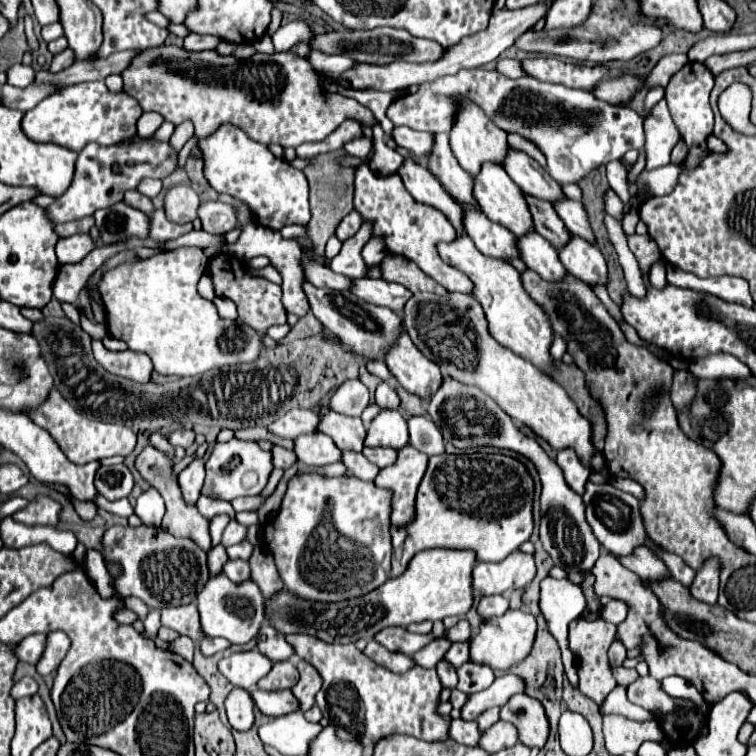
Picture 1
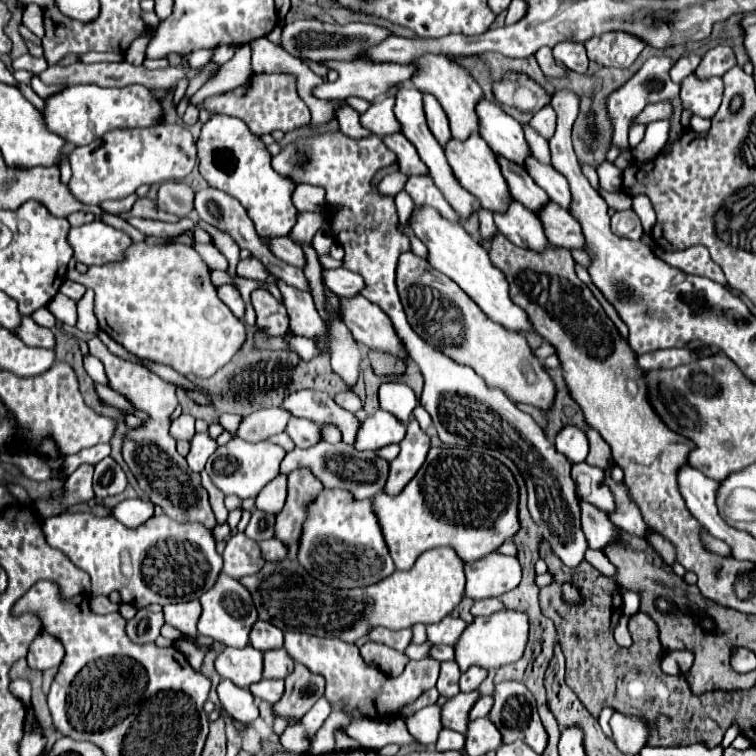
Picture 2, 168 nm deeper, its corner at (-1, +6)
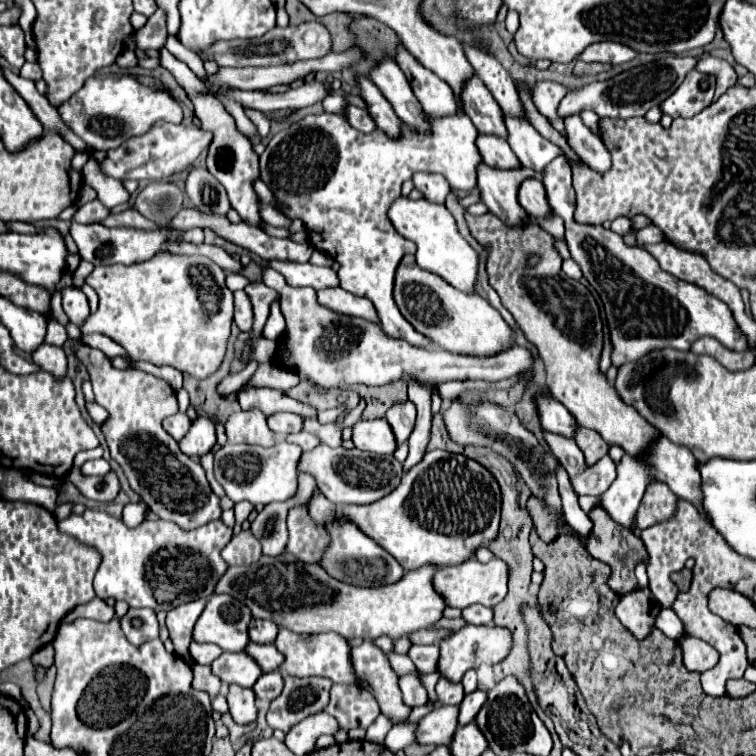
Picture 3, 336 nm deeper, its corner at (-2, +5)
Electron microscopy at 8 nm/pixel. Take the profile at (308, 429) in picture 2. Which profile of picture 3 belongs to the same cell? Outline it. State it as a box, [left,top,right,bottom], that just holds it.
[268,414,302,434]

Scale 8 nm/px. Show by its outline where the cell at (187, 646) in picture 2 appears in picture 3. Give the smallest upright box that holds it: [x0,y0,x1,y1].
[192,664,220,696]

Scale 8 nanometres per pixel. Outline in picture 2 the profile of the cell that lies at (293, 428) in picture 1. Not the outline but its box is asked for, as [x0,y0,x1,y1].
[235,407,291,441]

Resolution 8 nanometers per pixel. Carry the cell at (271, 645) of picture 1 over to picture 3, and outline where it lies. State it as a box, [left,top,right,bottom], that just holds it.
[250,618,278,644]

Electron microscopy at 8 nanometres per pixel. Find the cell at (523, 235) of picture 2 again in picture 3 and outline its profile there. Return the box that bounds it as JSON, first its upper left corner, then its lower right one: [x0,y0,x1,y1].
[478,164,543,226]

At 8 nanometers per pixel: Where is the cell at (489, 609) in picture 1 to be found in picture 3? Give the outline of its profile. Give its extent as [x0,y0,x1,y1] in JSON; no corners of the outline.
[462,604,494,624]

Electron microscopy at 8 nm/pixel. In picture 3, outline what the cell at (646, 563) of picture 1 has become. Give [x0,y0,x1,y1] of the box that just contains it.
[558,468,592,538]

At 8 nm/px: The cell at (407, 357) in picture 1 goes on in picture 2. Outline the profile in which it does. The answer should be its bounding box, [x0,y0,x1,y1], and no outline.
[339,295,405,355]

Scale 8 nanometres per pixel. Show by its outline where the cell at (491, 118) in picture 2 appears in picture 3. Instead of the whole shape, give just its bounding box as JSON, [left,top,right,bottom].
[464,76,508,140]

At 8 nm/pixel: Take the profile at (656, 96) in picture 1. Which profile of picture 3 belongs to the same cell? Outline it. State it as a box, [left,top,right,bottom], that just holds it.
[696,56,738,103]

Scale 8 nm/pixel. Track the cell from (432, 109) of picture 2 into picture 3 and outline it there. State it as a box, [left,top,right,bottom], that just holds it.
[396,48,456,118]

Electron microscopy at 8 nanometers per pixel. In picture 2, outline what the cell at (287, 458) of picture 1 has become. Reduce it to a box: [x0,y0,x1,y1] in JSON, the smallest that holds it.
[281,441,389,499]

